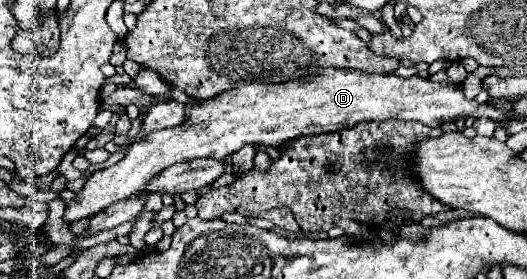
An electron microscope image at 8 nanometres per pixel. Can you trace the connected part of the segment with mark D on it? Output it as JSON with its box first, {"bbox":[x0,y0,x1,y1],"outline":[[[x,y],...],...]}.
{"bbox":[64,68,508,224],"outline":[[[330,68],[320,76],[306,76],[304,80],[280,84],[246,84],[244,88],[234,88],[214,98],[186,104],[184,112],[184,124],[148,134],[140,142],[132,144],[118,164],[94,172],[78,192],[78,200],[70,200],[66,204],[64,222],[72,224],[76,220],[98,214],[118,200],[132,198],[132,194],[140,192],[146,180],[172,164],[190,162],[194,158],[224,160],[226,156],[240,150],[246,142],[278,148],[282,142],[288,142],[292,138],[338,132],[356,126],[358,122],[390,118],[418,120],[432,128],[466,116],[490,118],[494,122],[508,120],[508,114],[504,114],[502,110],[490,104],[468,100],[462,88],[450,80],[432,82],[424,80],[422,76],[400,78],[396,74],[344,72],[340,68]]]}

